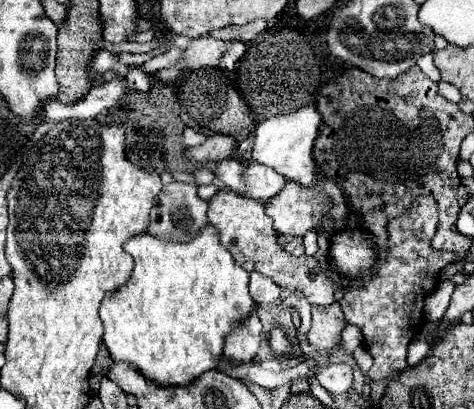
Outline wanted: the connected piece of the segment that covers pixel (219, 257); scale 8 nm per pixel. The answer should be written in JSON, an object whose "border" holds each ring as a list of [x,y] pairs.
{"border":[[[206,225],[200,229],[200,233],[194,235],[194,239],[188,239],[188,241],[172,241],[172,239],[160,239],[158,235],[150,235],[150,233],[144,233],[144,235],[134,235],[130,237],[126,243],[124,243],[124,251],[130,253],[134,257],[134,269],[132,269],[132,275],[128,279],[128,283],[124,287],[118,287],[116,291],[108,293],[104,297],[104,303],[100,307],[100,319],[104,323],[104,345],[108,347],[110,355],[114,361],[128,361],[132,363],[138,371],[144,371],[144,377],[148,379],[154,379],[162,385],[170,385],[170,383],[190,383],[194,381],[196,377],[200,377],[202,373],[214,369],[216,365],[216,359],[222,355],[222,347],[224,347],[224,337],[228,335],[228,331],[232,329],[232,325],[242,319],[246,313],[250,313],[254,309],[254,301],[248,293],[248,273],[232,259],[232,255],[228,253],[228,249],[220,243],[220,233],[212,227],[212,225]]]}

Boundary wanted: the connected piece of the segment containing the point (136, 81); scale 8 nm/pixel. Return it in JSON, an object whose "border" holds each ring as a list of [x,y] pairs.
{"border":[[[130,65],[128,75],[126,75],[128,87],[134,89],[134,91],[138,91],[138,93],[150,93],[152,79],[154,79],[154,75],[148,73],[148,71],[144,71],[140,65]]]}

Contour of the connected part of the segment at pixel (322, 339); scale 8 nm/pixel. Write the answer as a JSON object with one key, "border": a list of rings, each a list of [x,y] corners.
{"border":[[[334,301],[328,307],[312,305],[312,327],[308,331],[310,345],[320,353],[332,353],[338,347],[338,337],[344,329],[344,315],[340,305]]]}

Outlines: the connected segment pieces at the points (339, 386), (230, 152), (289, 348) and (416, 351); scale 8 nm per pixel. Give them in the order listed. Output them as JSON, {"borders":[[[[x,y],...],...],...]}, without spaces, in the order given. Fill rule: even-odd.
{"borders":[[[[348,363],[314,367],[314,377],[330,393],[348,393],[352,387],[352,367]]],[[[216,133],[212,137],[208,137],[206,143],[198,145],[198,147],[190,147],[186,149],[186,155],[192,159],[192,161],[198,161],[198,163],[208,163],[208,161],[218,161],[218,159],[236,159],[236,161],[242,161],[236,153],[234,153],[234,147],[236,147],[236,139],[232,137],[224,137],[222,133]]],[[[274,327],[270,331],[268,343],[270,343],[270,349],[280,357],[288,357],[294,353],[294,343],[290,341],[290,337],[286,335],[286,331],[282,327]]],[[[418,335],[418,337],[410,343],[410,347],[408,347],[408,365],[420,363],[428,353],[430,353],[430,343],[428,343],[428,341],[424,343],[424,337]]]]}

